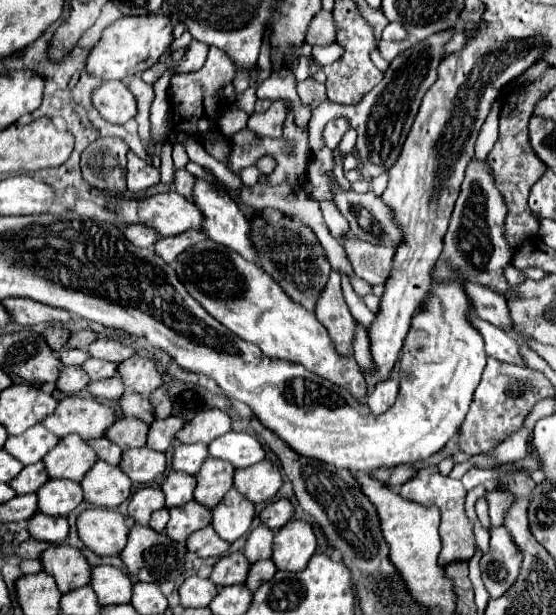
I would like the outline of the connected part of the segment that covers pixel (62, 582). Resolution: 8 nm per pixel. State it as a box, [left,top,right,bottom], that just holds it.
[41,545,91,593]

